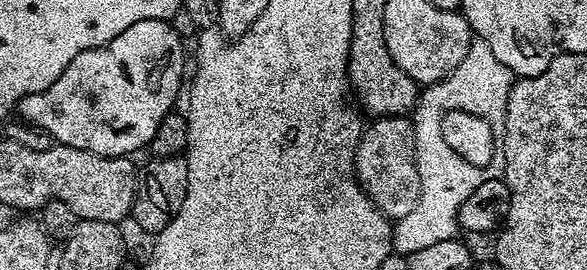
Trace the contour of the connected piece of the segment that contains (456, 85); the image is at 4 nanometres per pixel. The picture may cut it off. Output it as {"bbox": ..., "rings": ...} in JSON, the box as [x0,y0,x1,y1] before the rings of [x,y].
{"bbox":[393,38,513,253],"rings":[[[478,38],[472,39],[468,46],[465,58],[455,67],[447,76],[446,80],[441,80],[437,84],[424,87],[419,97],[419,103],[413,109],[413,123],[415,125],[415,161],[417,162],[417,170],[419,171],[419,197],[417,198],[417,206],[413,206],[413,210],[409,210],[409,214],[405,214],[401,219],[394,221],[393,224],[393,248],[396,253],[416,252],[417,250],[425,250],[425,246],[437,246],[437,242],[445,242],[446,240],[456,239],[460,235],[459,211],[465,202],[465,198],[469,198],[469,194],[473,194],[473,190],[477,186],[481,186],[481,182],[485,178],[487,167],[491,163],[496,163],[497,149],[501,144],[501,125],[504,116],[507,115],[507,96],[511,92],[513,83],[513,74],[501,62],[497,62],[497,58],[493,58],[493,50],[489,50],[489,46],[484,40]]]}

